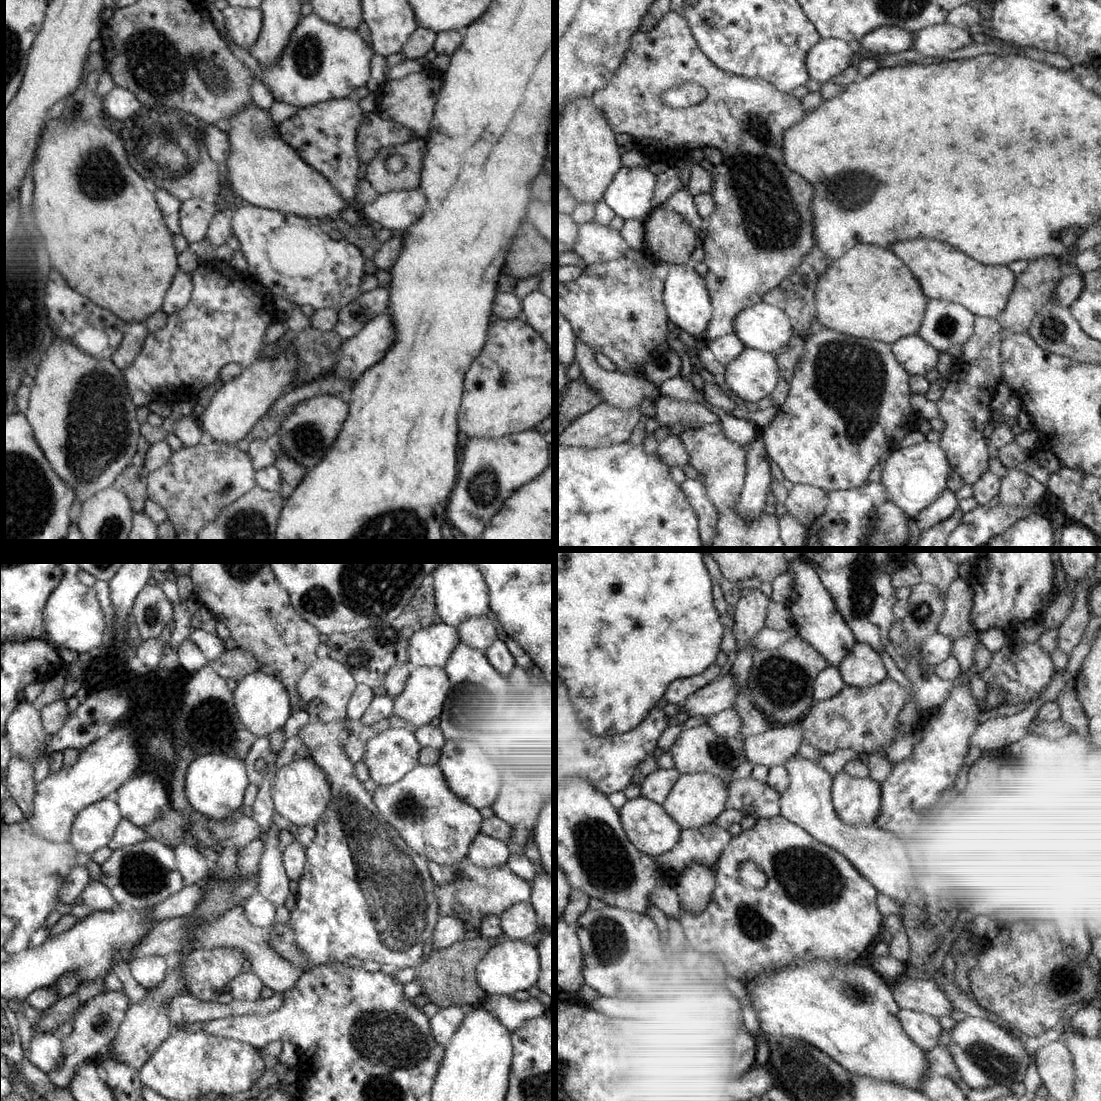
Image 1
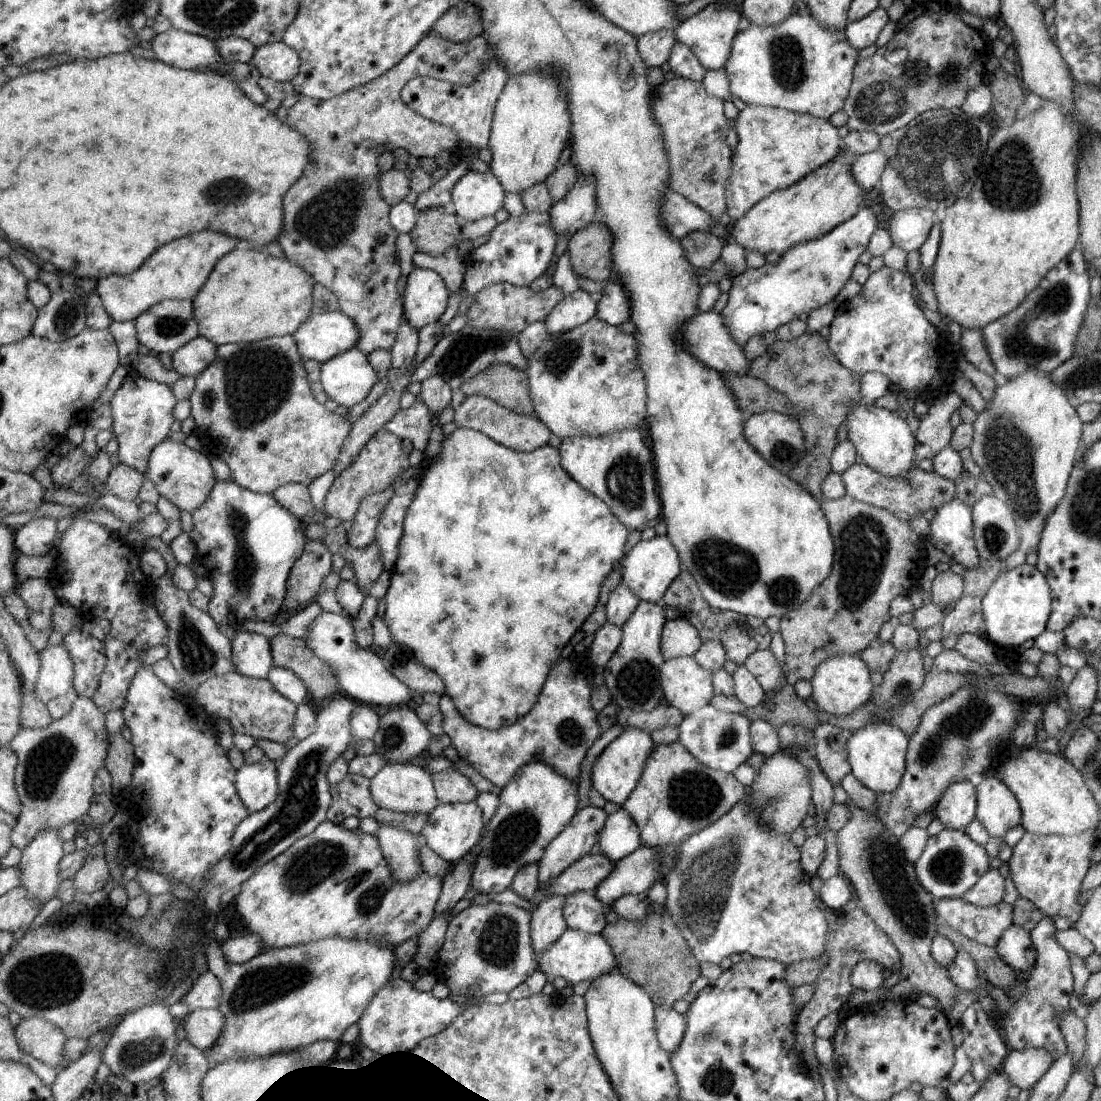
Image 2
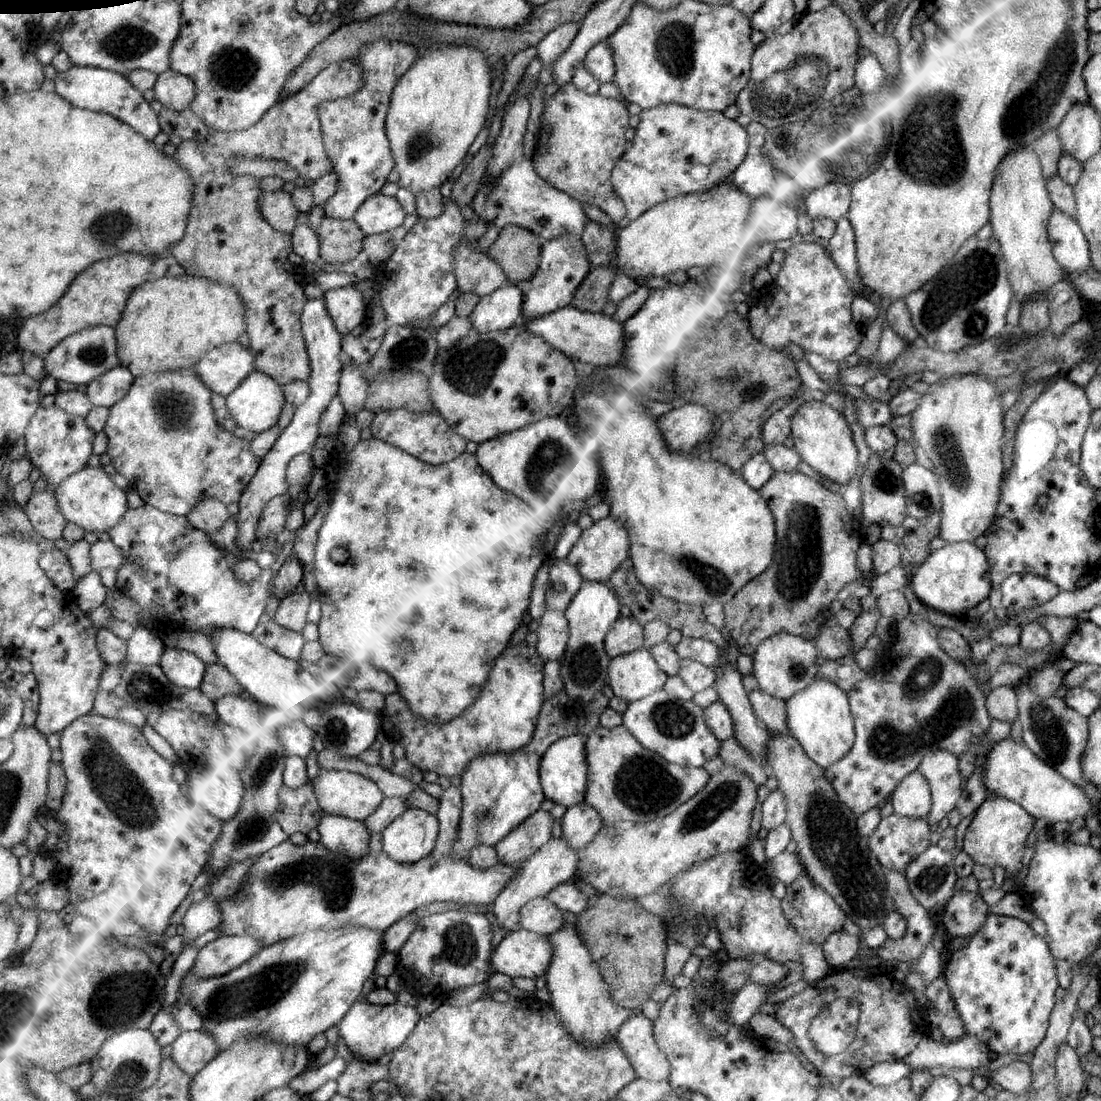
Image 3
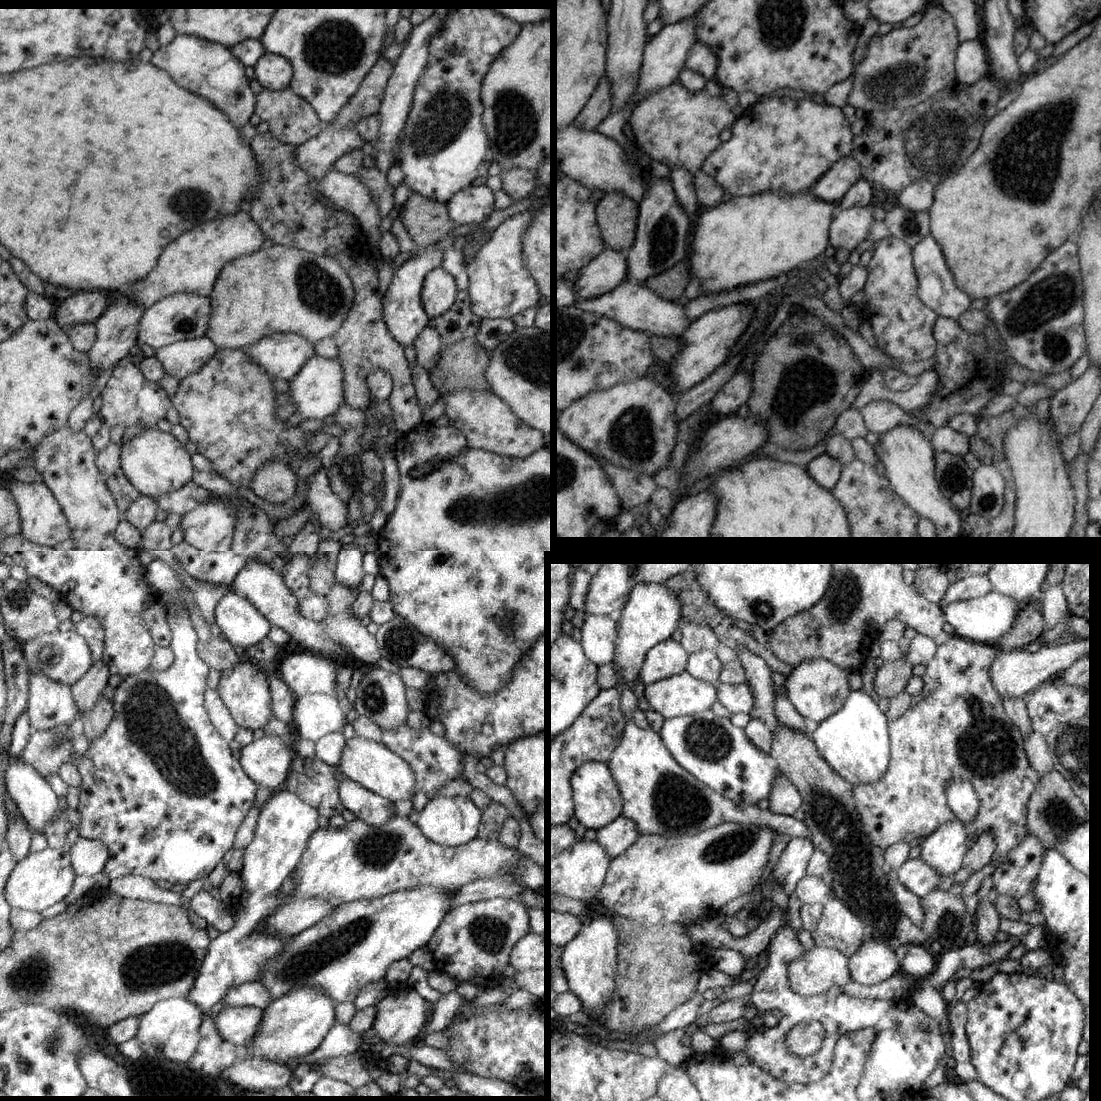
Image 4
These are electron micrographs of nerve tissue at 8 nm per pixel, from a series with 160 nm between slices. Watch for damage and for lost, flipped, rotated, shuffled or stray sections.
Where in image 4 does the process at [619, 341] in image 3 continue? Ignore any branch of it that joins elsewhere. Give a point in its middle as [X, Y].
[634, 307]

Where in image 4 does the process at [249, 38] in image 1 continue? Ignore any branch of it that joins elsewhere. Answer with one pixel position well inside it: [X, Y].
[893, 6]

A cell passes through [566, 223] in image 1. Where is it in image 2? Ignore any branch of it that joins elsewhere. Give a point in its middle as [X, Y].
[577, 210]

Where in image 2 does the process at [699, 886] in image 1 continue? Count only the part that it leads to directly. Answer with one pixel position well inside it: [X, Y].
[402, 850]

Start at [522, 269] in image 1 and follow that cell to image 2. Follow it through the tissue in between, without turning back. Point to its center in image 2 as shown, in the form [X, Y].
[590, 249]

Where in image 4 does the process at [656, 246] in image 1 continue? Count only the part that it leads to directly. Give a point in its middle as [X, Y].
[427, 222]

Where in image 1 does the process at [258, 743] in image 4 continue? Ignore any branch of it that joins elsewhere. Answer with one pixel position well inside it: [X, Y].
[855, 800]

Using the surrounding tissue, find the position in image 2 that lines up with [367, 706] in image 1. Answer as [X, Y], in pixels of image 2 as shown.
[733, 693]

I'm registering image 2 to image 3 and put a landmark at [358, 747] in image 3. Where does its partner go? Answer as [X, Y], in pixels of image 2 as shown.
[408, 737]

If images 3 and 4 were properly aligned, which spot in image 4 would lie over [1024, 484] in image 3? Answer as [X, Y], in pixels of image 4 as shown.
[1095, 502]

